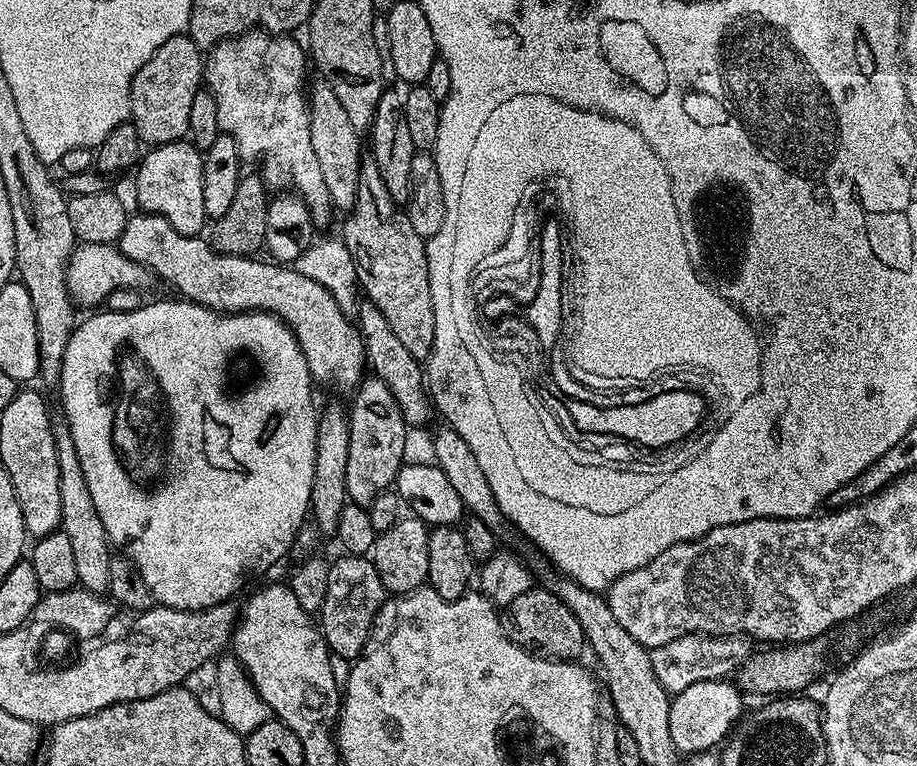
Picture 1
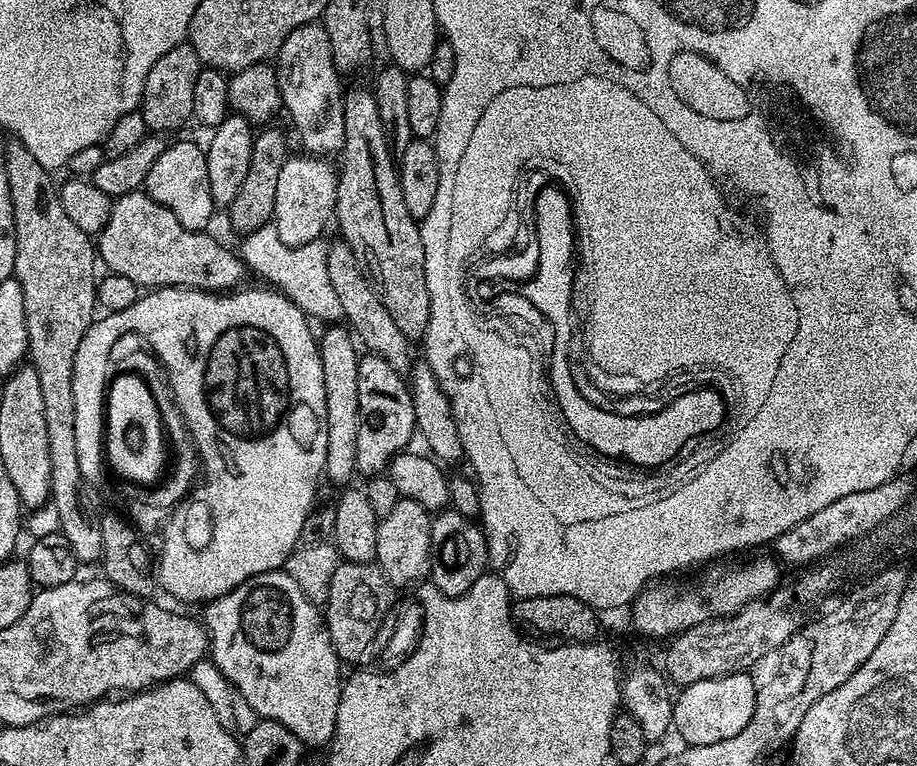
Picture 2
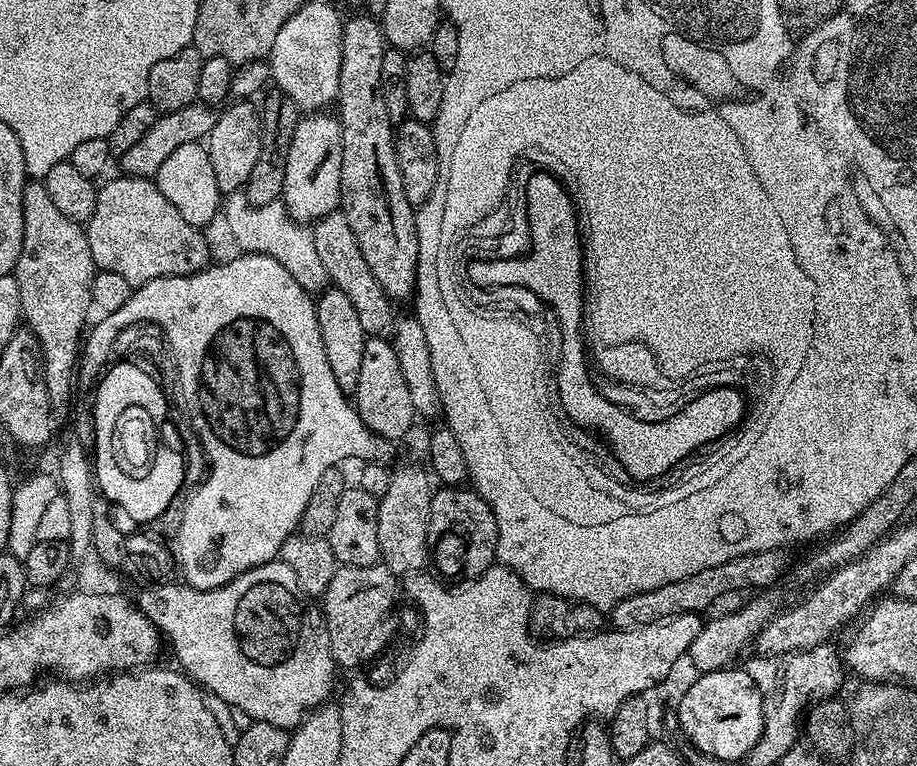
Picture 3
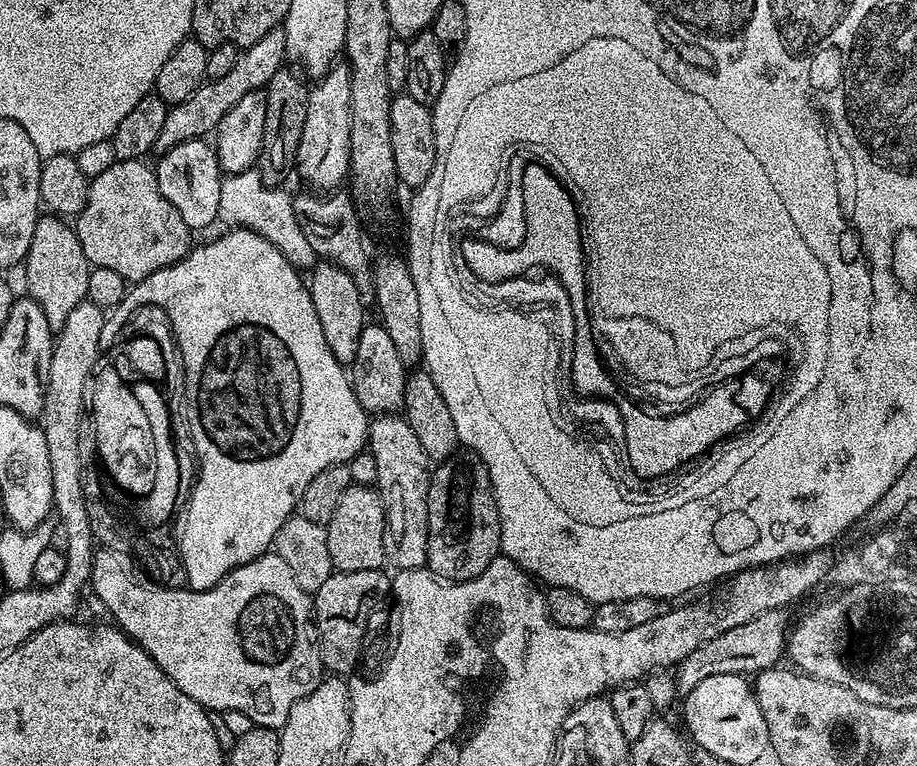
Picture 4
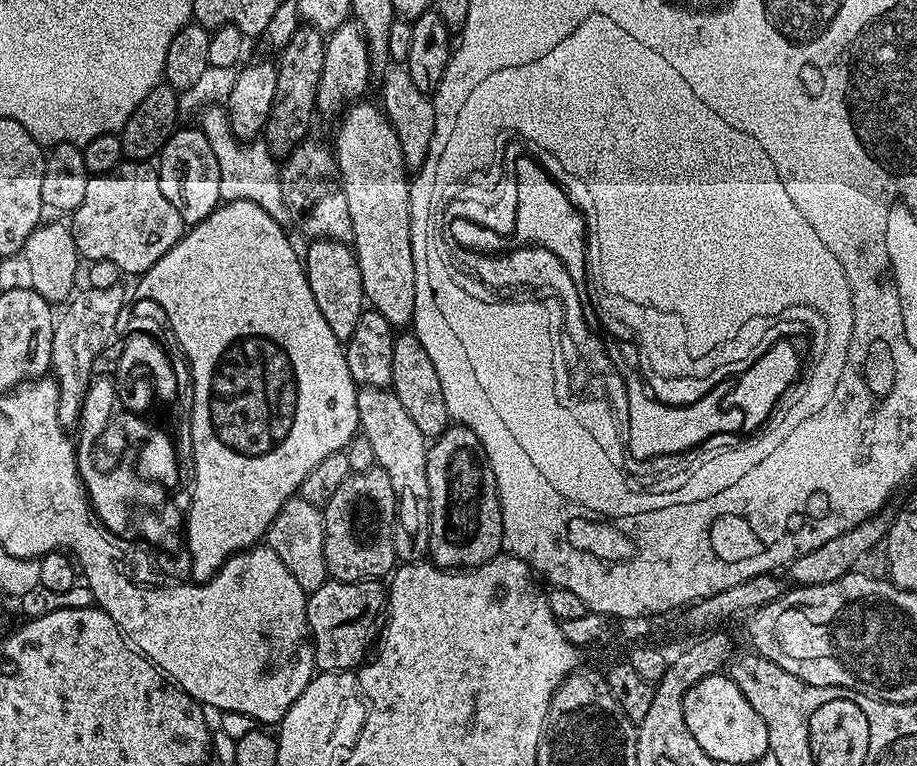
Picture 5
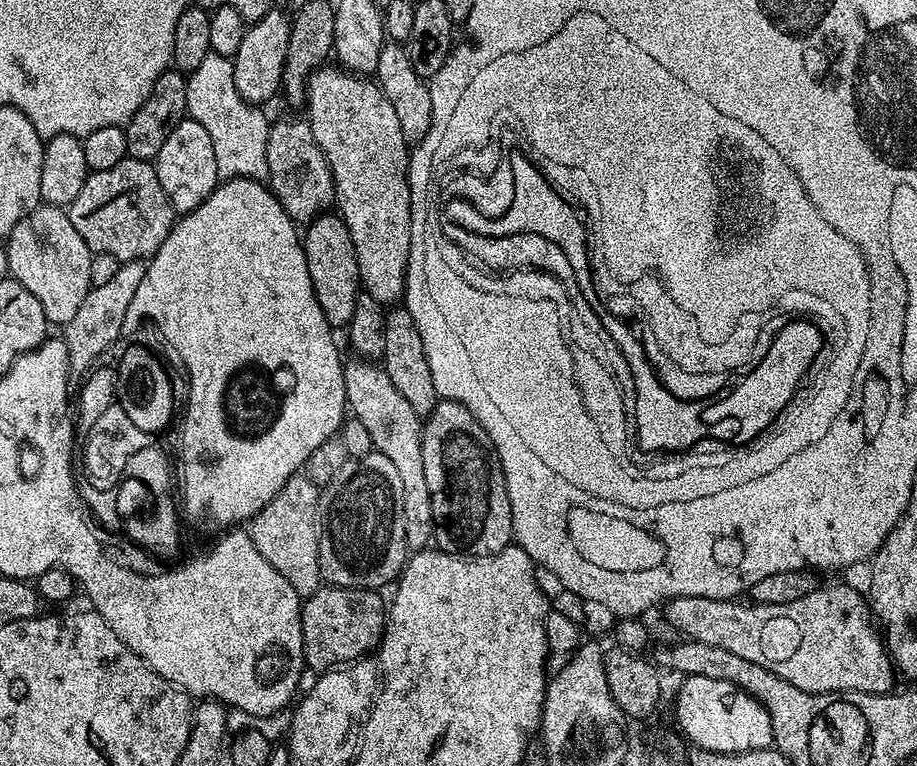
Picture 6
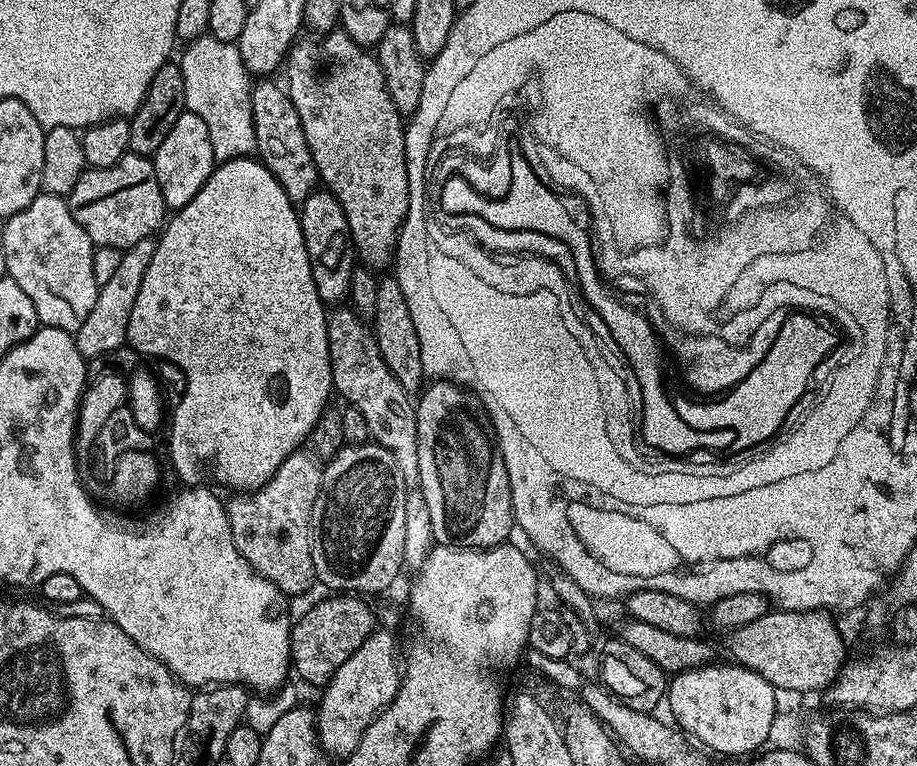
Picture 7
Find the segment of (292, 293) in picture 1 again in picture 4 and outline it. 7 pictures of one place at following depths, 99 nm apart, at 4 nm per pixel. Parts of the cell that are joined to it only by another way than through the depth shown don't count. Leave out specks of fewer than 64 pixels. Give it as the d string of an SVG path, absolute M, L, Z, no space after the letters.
M143 159L117 160L110 170L98 174L98 178L89 183L86 206L74 220L76 237L78 242L82 242L82 254L86 254L89 265L114 270L129 282L145 280L150 274L176 264L190 251L190 230L186 222L182 222L182 214L178 214L178 210L166 202L162 190L158 190L155 171L144 163Z

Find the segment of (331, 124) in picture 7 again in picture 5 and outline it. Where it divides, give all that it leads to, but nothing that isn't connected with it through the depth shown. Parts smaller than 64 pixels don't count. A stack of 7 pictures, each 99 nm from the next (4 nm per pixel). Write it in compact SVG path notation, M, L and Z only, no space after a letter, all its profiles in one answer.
M356 102L351 105L339 117L340 125L336 128L336 144L334 143L334 155L336 165L340 167L340 181L346 190L346 206L350 206L350 222L352 223L352 239L351 247L356 254L356 265L358 270L362 270L362 290L364 291L364 299L378 313L382 314L382 318L386 318L386 322L390 322L390 326L394 330L404 330L409 327L414 318L414 254L412 253L412 215L410 214L410 172L404 166L402 158L402 146L398 146L398 134L394 134L394 126L388 121L387 114L384 113L383 107L379 103L360 104L364 102Z

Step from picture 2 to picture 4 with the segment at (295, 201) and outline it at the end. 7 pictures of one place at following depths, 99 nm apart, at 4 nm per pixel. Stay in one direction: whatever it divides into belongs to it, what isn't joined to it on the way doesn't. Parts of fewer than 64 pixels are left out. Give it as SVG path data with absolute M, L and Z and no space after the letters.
M337 62L333 64L332 69L324 76L319 77L308 89L308 101L306 102L306 126L302 126L302 142L298 142L298 154L296 155L296 166L294 169L295 175L301 176L304 180L309 180L309 185L315 186L320 190L336 190L341 187L340 183L345 183L348 176L348 167L350 166L350 80L352 72L348 69L347 63Z

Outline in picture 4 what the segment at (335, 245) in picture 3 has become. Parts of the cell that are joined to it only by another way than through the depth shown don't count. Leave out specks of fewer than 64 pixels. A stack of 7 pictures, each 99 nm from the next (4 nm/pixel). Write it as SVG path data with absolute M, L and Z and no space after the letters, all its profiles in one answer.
M316 190L300 192L292 196L294 214L298 225L305 232L310 245L316 251L320 260L330 260L333 264L342 266L354 278L354 286L358 286L358 294L365 301L371 301L372 295L372 265L373 257L368 257L368 248L364 245L364 232L360 229L361 213L358 211L351 195L336 190L331 194L321 194Z

